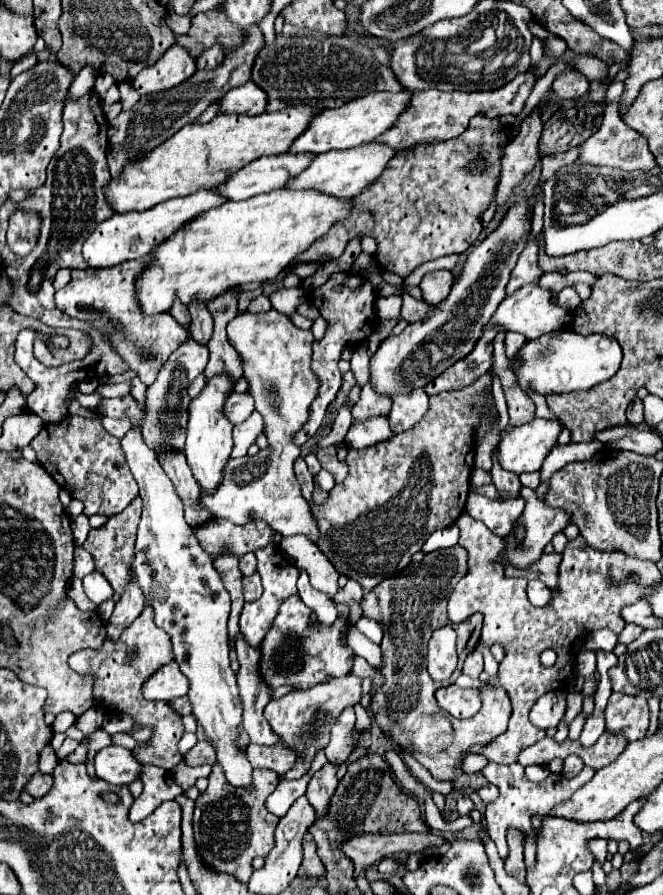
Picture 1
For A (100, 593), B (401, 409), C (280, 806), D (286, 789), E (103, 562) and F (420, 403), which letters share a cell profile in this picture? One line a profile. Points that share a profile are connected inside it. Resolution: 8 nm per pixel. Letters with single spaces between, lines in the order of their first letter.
A
B F
C D
E

